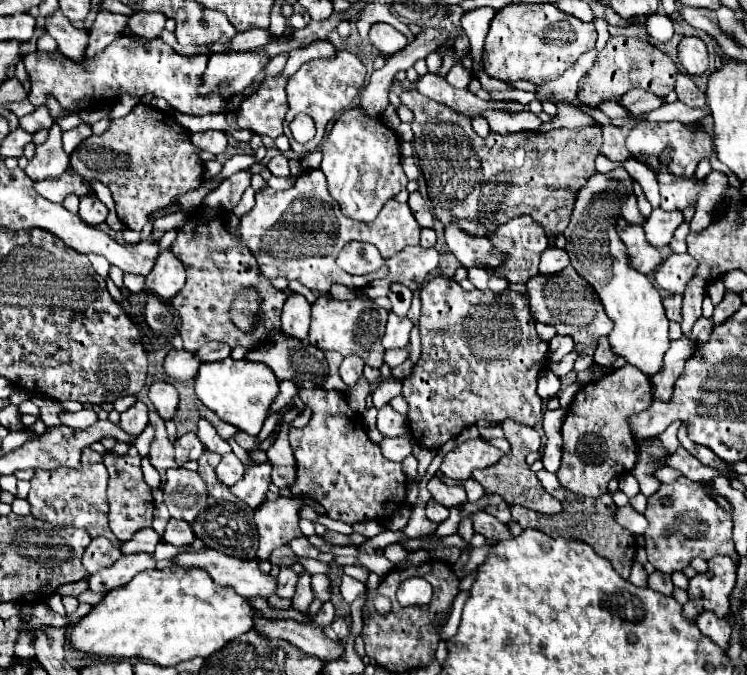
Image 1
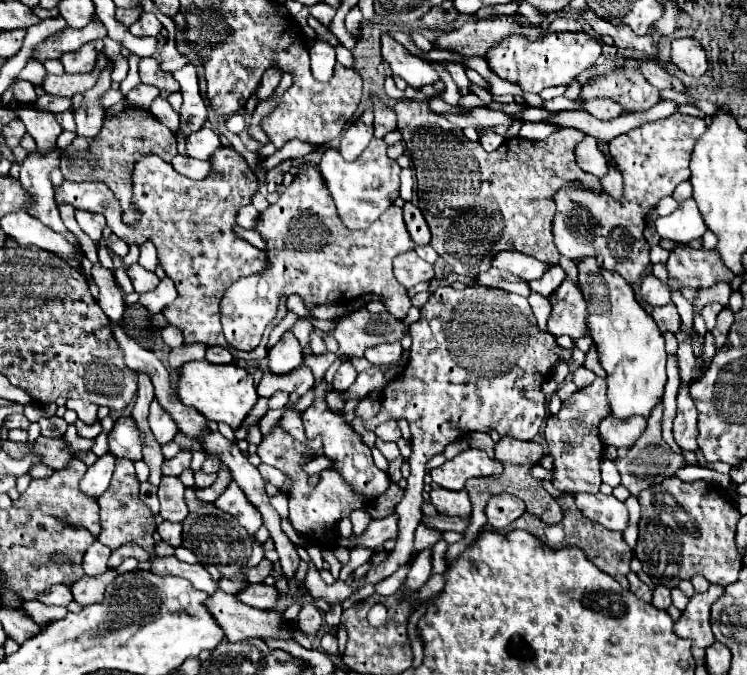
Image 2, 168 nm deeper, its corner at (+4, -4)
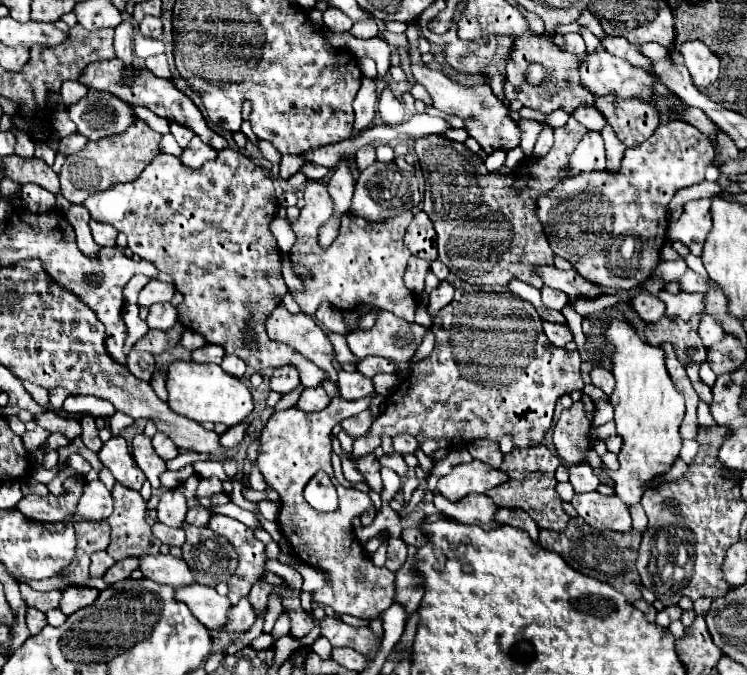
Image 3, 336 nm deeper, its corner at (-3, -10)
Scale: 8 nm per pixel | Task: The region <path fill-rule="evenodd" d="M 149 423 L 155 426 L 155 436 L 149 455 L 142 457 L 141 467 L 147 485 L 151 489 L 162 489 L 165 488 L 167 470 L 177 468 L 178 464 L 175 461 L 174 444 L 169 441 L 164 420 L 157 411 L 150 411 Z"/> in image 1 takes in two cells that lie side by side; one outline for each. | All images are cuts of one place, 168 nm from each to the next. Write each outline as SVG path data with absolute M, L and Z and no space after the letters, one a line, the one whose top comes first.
M150 411L149 423L155 426L155 436L151 442L149 455L151 465L159 472L162 489L165 488L167 470L177 468L178 464L175 461L174 444L169 441L164 420L159 417L157 411Z
M150 455L142 457L141 462L142 471L145 477L145 482L151 489L160 487L161 478L159 472L151 465Z

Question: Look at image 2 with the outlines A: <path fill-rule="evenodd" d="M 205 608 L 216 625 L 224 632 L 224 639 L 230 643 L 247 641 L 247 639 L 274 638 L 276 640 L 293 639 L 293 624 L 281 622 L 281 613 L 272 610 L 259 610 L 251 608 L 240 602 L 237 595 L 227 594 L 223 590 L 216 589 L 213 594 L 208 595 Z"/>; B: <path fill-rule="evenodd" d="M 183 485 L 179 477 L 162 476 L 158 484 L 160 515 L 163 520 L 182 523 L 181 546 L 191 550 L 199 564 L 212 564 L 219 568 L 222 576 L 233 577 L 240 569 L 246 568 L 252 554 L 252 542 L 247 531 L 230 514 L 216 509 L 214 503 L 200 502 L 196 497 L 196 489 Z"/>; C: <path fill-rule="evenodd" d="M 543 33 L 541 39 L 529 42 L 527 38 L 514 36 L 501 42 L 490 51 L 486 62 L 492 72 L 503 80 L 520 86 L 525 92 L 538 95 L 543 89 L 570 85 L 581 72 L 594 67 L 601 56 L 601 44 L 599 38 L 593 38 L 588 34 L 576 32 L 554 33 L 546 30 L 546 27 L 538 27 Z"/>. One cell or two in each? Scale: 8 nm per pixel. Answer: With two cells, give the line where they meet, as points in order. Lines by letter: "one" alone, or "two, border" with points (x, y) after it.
A: one
B: two, border (186, 488), (183, 497), (188, 511), (182, 523)
C: one

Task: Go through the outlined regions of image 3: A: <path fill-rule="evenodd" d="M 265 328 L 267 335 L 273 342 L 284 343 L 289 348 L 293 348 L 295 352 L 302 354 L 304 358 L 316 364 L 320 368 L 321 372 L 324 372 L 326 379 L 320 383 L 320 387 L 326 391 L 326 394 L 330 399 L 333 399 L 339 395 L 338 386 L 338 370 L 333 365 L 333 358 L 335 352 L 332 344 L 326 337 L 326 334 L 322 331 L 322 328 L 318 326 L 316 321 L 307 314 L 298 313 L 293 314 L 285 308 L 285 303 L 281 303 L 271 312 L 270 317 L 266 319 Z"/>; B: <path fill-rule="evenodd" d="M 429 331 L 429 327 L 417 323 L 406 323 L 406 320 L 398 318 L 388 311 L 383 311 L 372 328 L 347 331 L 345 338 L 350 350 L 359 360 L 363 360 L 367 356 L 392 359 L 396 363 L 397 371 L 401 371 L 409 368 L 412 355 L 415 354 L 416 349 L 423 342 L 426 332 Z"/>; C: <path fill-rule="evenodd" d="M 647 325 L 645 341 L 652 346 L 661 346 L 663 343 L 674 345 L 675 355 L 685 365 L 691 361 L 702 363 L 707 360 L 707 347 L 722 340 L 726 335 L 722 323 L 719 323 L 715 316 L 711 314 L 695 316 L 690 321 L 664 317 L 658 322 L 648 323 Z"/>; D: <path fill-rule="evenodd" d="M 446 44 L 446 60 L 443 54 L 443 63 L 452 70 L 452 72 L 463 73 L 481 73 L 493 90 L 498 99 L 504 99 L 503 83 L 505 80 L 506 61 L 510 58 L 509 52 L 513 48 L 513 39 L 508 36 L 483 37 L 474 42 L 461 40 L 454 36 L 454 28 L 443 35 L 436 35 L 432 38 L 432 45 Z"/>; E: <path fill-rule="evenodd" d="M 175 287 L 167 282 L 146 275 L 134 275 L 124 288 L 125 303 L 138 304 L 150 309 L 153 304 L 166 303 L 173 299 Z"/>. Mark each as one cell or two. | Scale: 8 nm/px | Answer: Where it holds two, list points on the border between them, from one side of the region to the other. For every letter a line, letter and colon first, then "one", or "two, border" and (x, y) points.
A: one
B: one
C: two, border (700, 316), (698, 319), (698, 334), (701, 341), (707, 346)
D: one
E: two, border (149, 279), (138, 292), (137, 303)

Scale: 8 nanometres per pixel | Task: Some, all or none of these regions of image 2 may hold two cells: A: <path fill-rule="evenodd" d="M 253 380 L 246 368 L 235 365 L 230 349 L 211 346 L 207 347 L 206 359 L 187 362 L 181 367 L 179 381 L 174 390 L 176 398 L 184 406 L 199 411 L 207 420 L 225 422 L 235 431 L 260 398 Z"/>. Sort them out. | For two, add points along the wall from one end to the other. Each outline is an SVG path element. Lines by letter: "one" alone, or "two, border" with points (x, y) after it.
A: two, border (206, 358), (208, 361), (216, 364), (234, 362)

